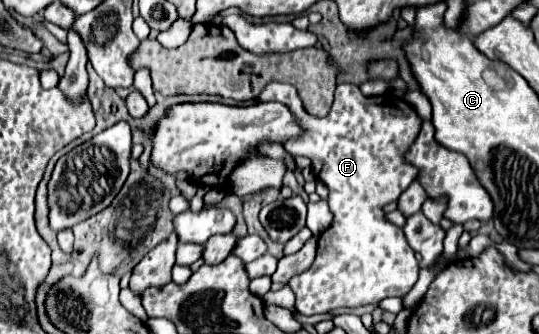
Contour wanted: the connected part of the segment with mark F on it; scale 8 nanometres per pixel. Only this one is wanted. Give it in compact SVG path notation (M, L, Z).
M281 82L267 84L257 96L257 102L281 102L295 116L297 124L303 128L303 134L285 142L285 150L289 154L303 154L311 160L313 174L329 188L329 208L335 214L333 224L319 236L319 248L311 268L289 280L289 286L295 292L295 306L299 314L313 316L341 306L355 308L355 302L379 302L381 296L407 294L409 288L417 282L419 264L403 230L383 218L385 214L381 206L387 202L395 202L401 192L407 190L409 184L417 178L417 170L401 160L401 152L405 152L413 144L413 138L417 138L417 130L421 128L421 118L417 116L417 112L397 96L367 98L355 84L337 84L335 102L325 118L313 118L311 114L305 114L301 100L297 98L297 90Z

